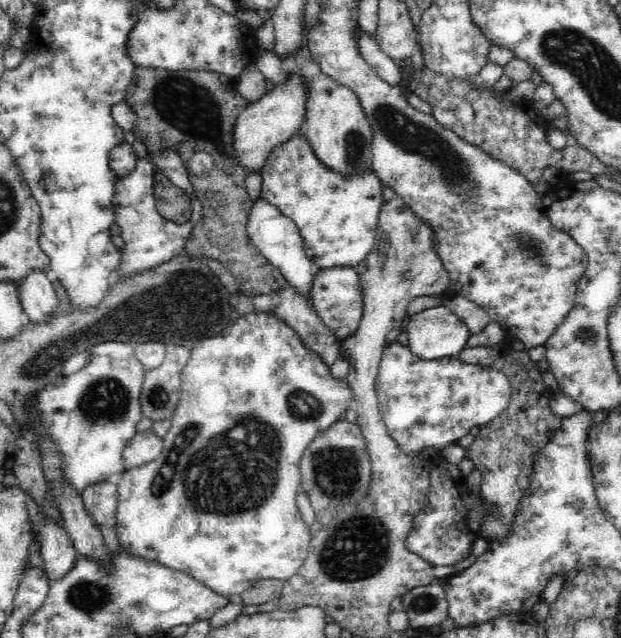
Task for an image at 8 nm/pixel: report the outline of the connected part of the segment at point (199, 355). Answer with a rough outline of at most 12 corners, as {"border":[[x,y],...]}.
{"border":[[295,329],[197,341],[119,547],[237,599],[312,543],[300,458],[353,406]]}

